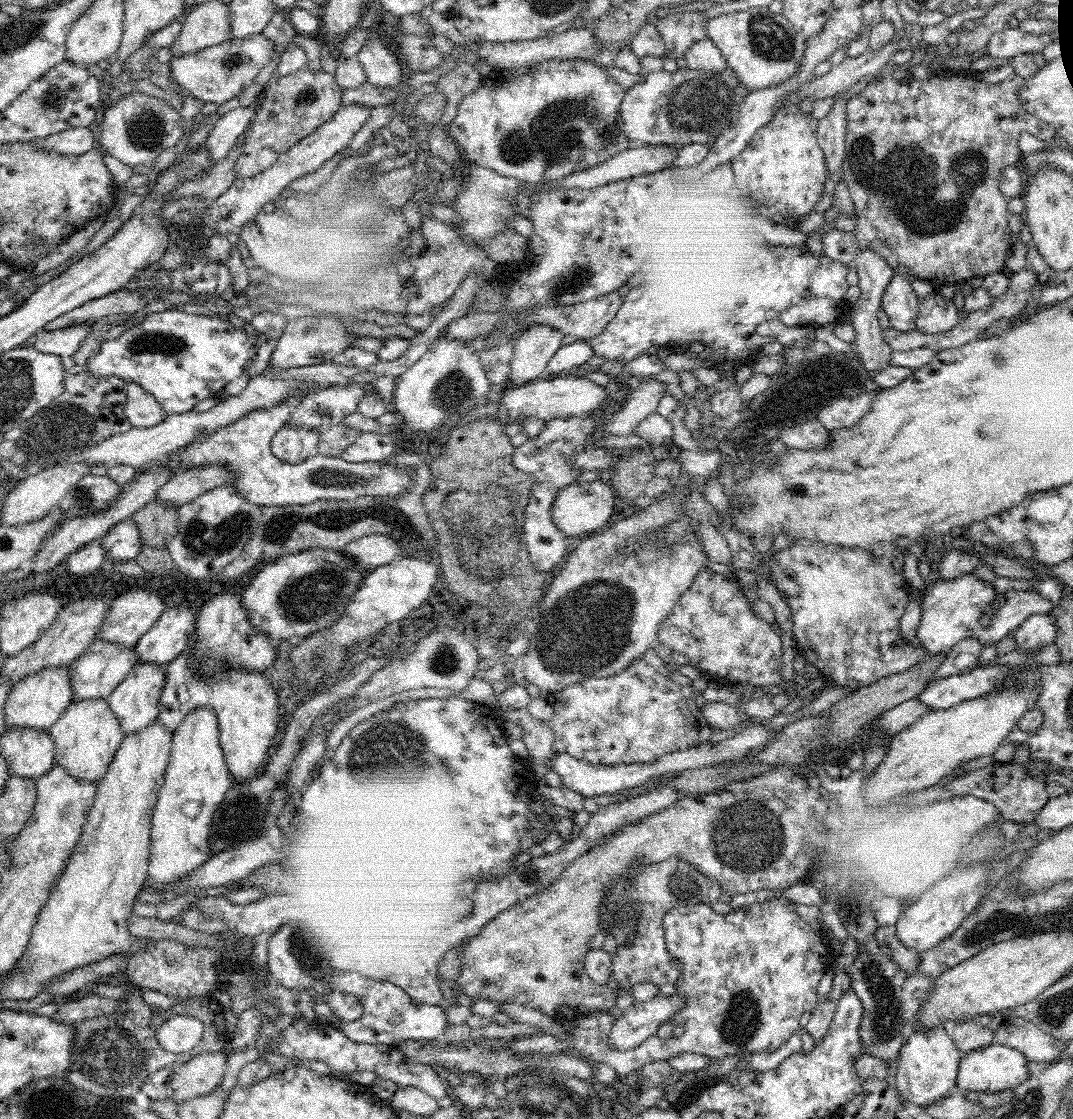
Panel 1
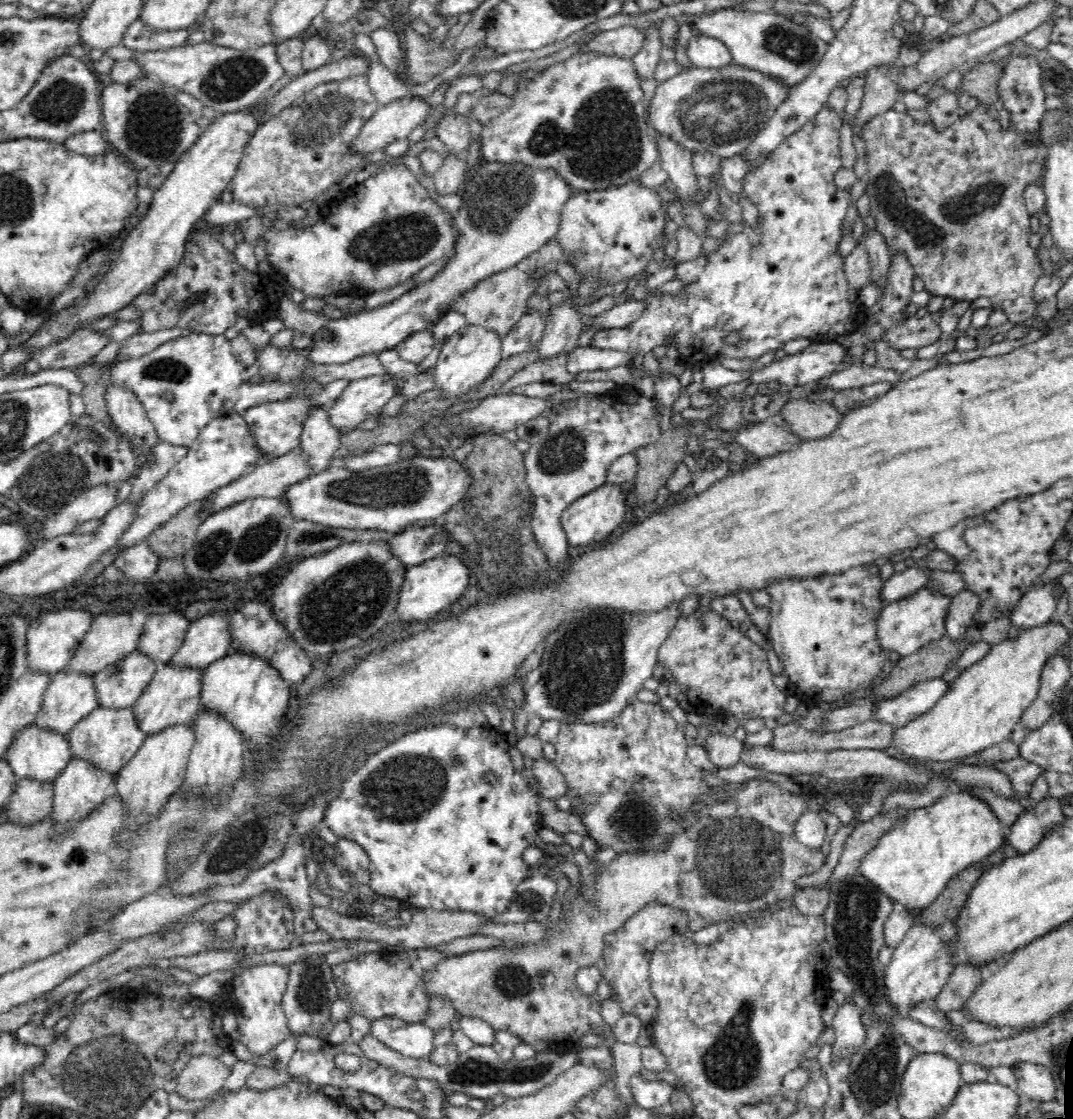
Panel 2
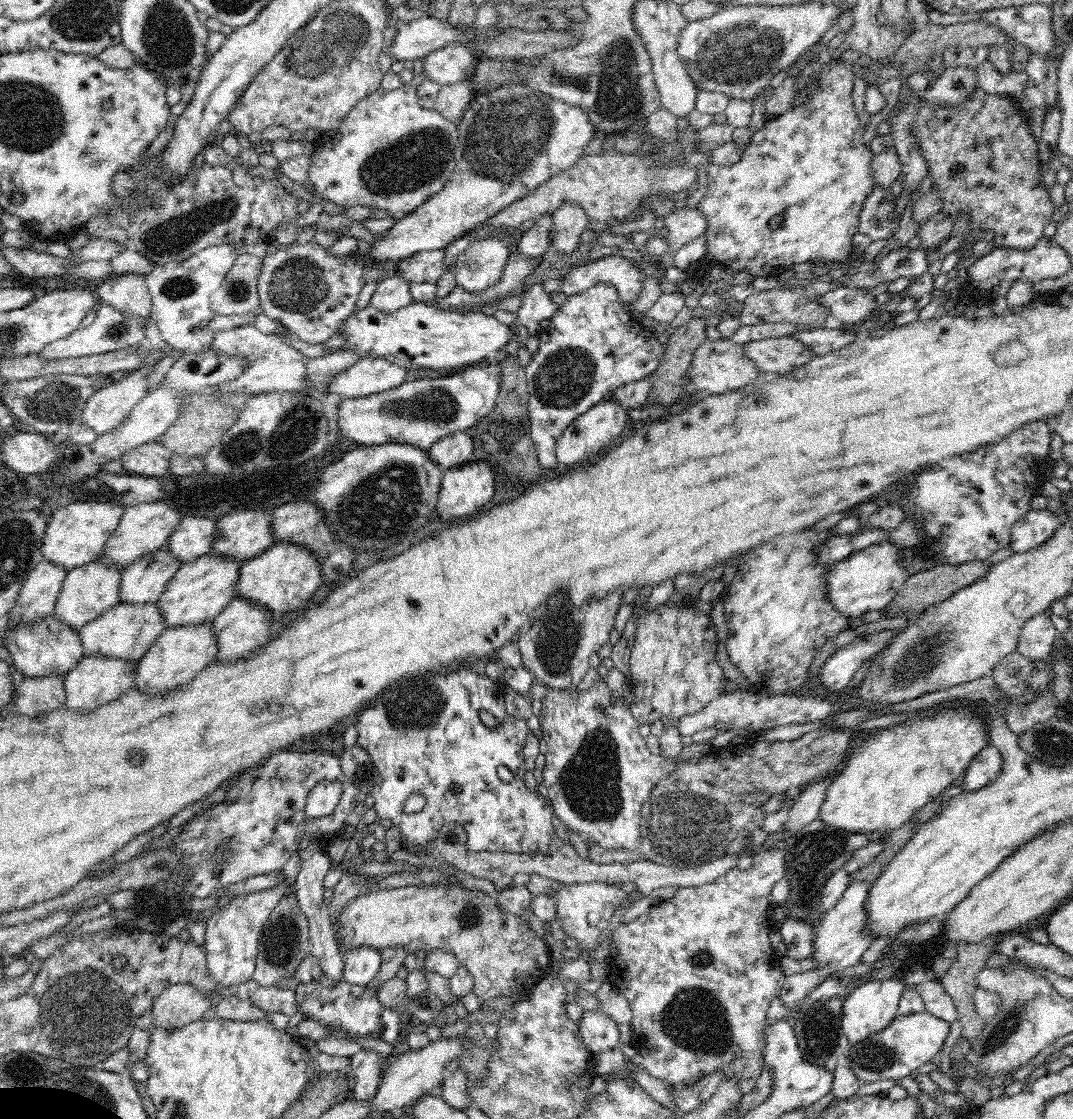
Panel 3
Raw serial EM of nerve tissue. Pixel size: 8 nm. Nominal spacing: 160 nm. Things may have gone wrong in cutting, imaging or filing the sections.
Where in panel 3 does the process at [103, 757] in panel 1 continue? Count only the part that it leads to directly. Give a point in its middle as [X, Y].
[125, 632]

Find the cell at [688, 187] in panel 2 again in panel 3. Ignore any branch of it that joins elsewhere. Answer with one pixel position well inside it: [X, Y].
[659, 20]

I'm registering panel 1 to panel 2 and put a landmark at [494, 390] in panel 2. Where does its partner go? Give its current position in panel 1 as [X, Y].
[475, 389]

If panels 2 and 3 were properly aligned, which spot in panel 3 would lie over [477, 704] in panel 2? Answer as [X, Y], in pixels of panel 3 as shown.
[480, 636]

